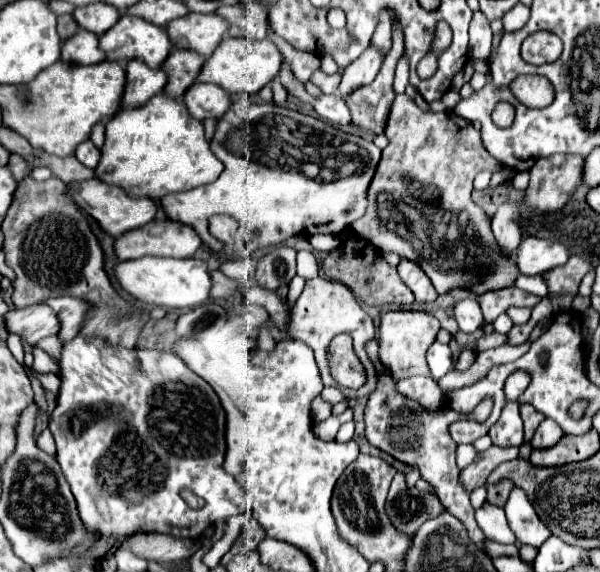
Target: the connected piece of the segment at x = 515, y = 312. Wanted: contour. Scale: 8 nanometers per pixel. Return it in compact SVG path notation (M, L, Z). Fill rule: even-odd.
M513 308L513 310L507 310L507 314L515 324L525 324L531 318L531 308Z

